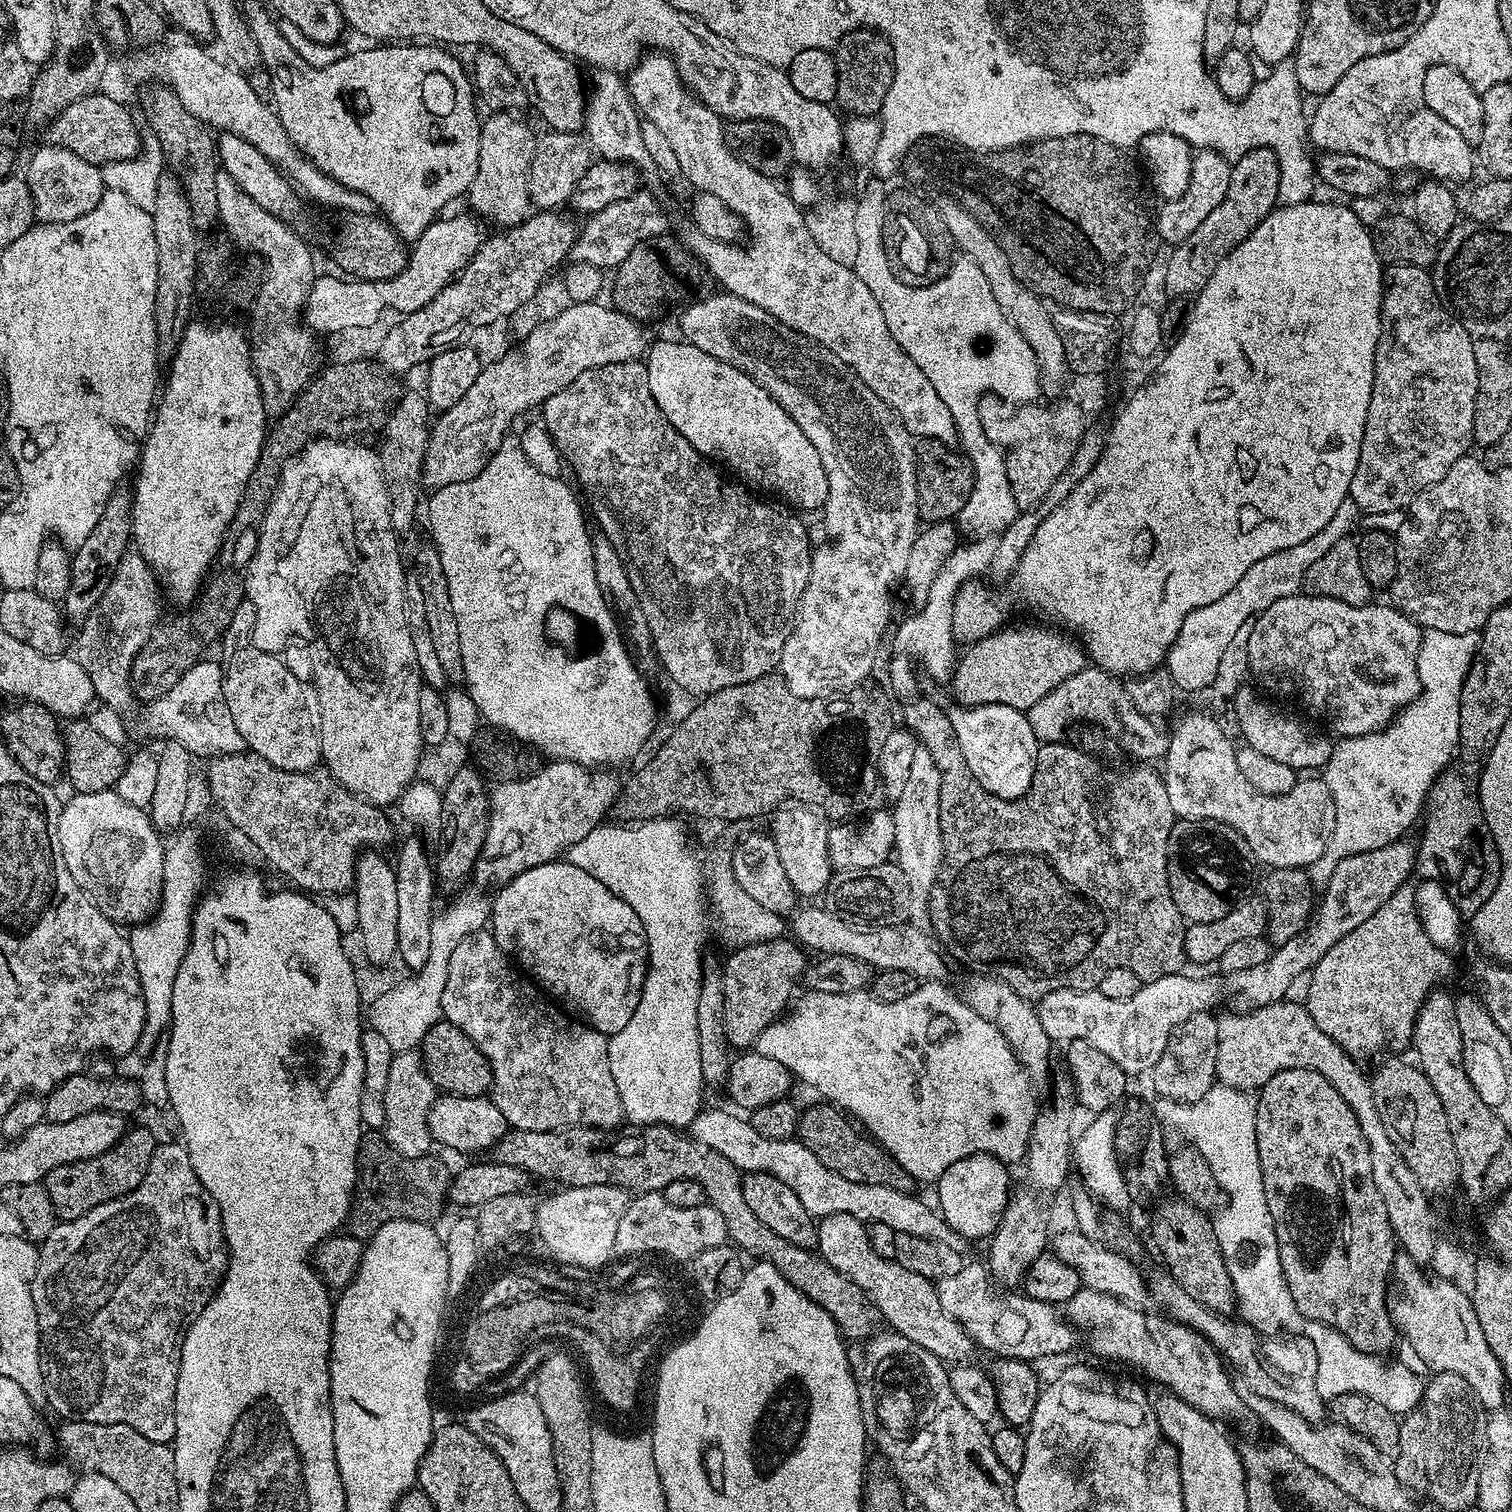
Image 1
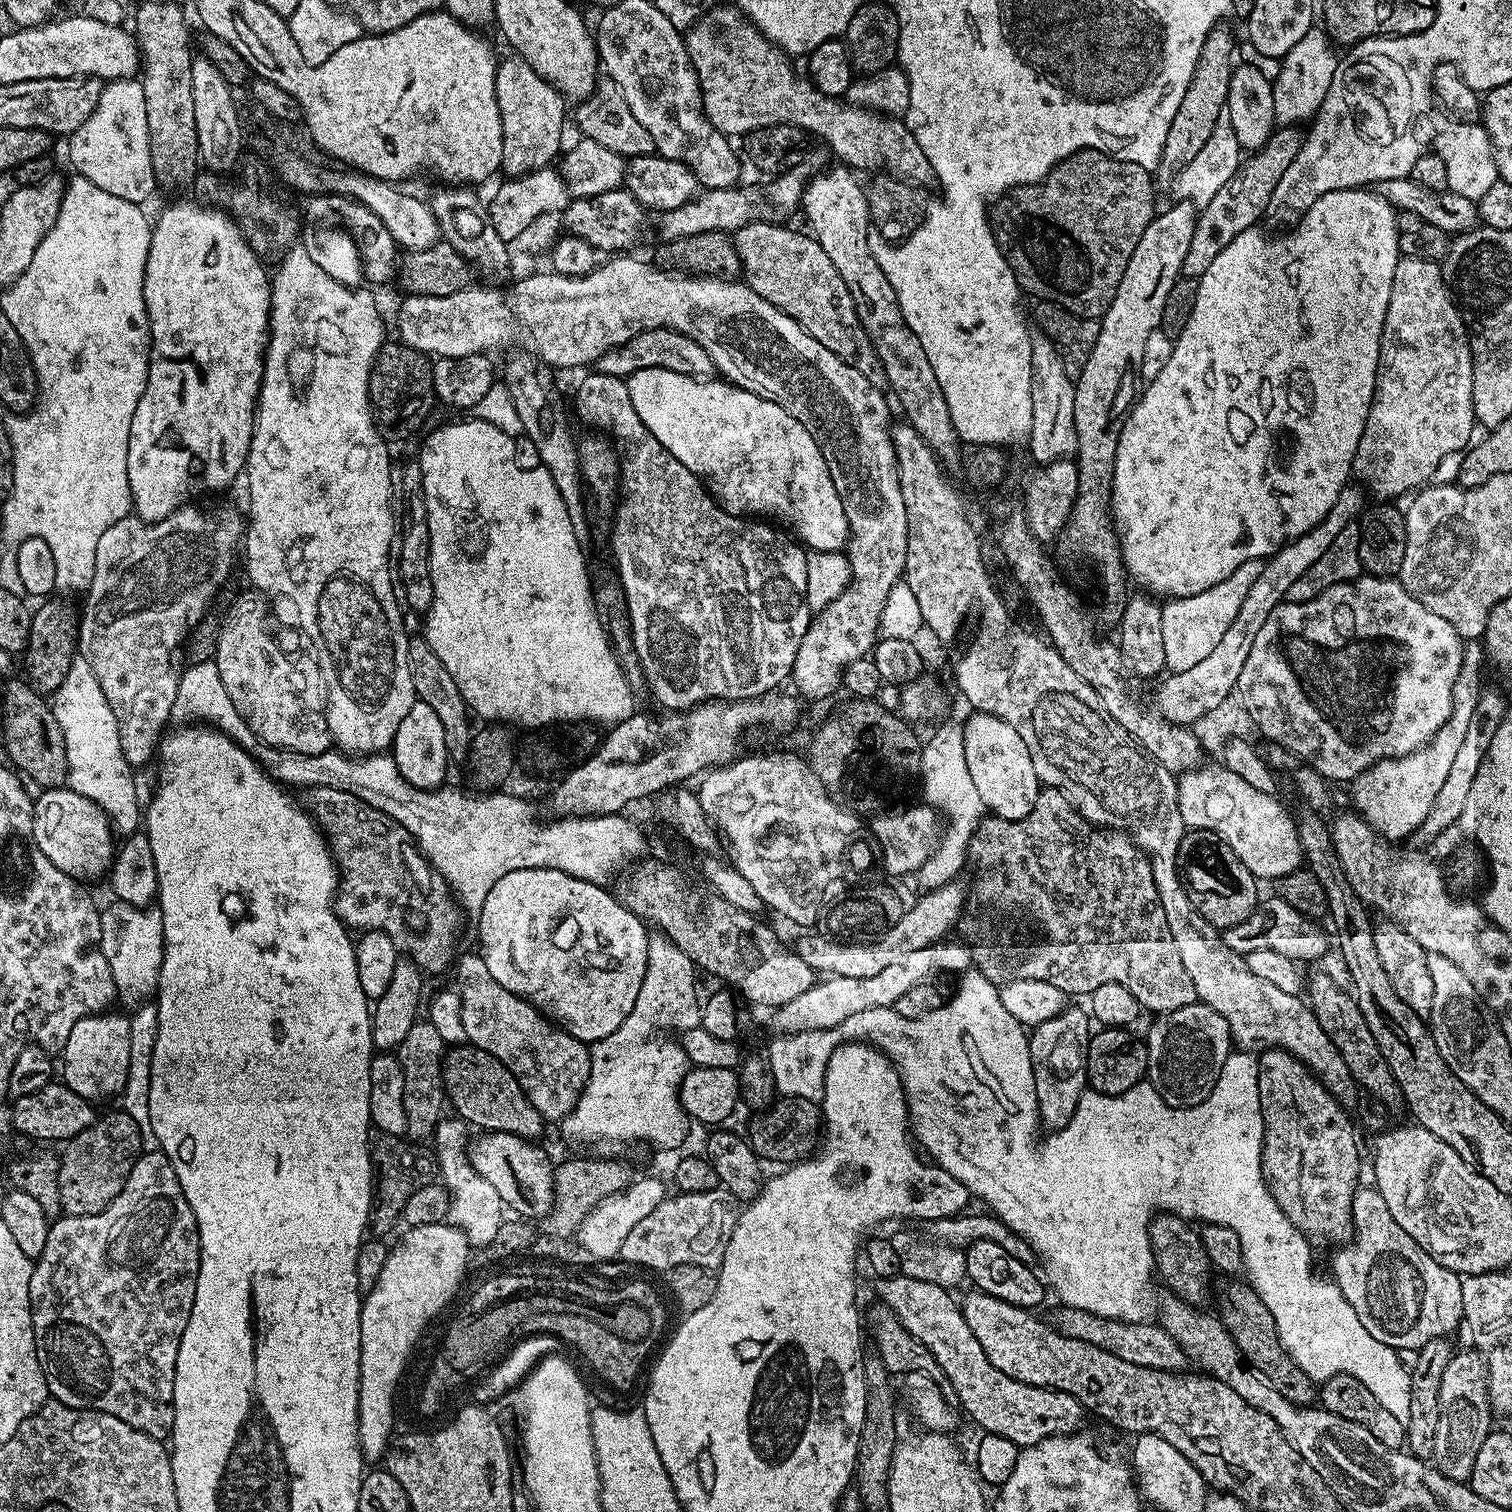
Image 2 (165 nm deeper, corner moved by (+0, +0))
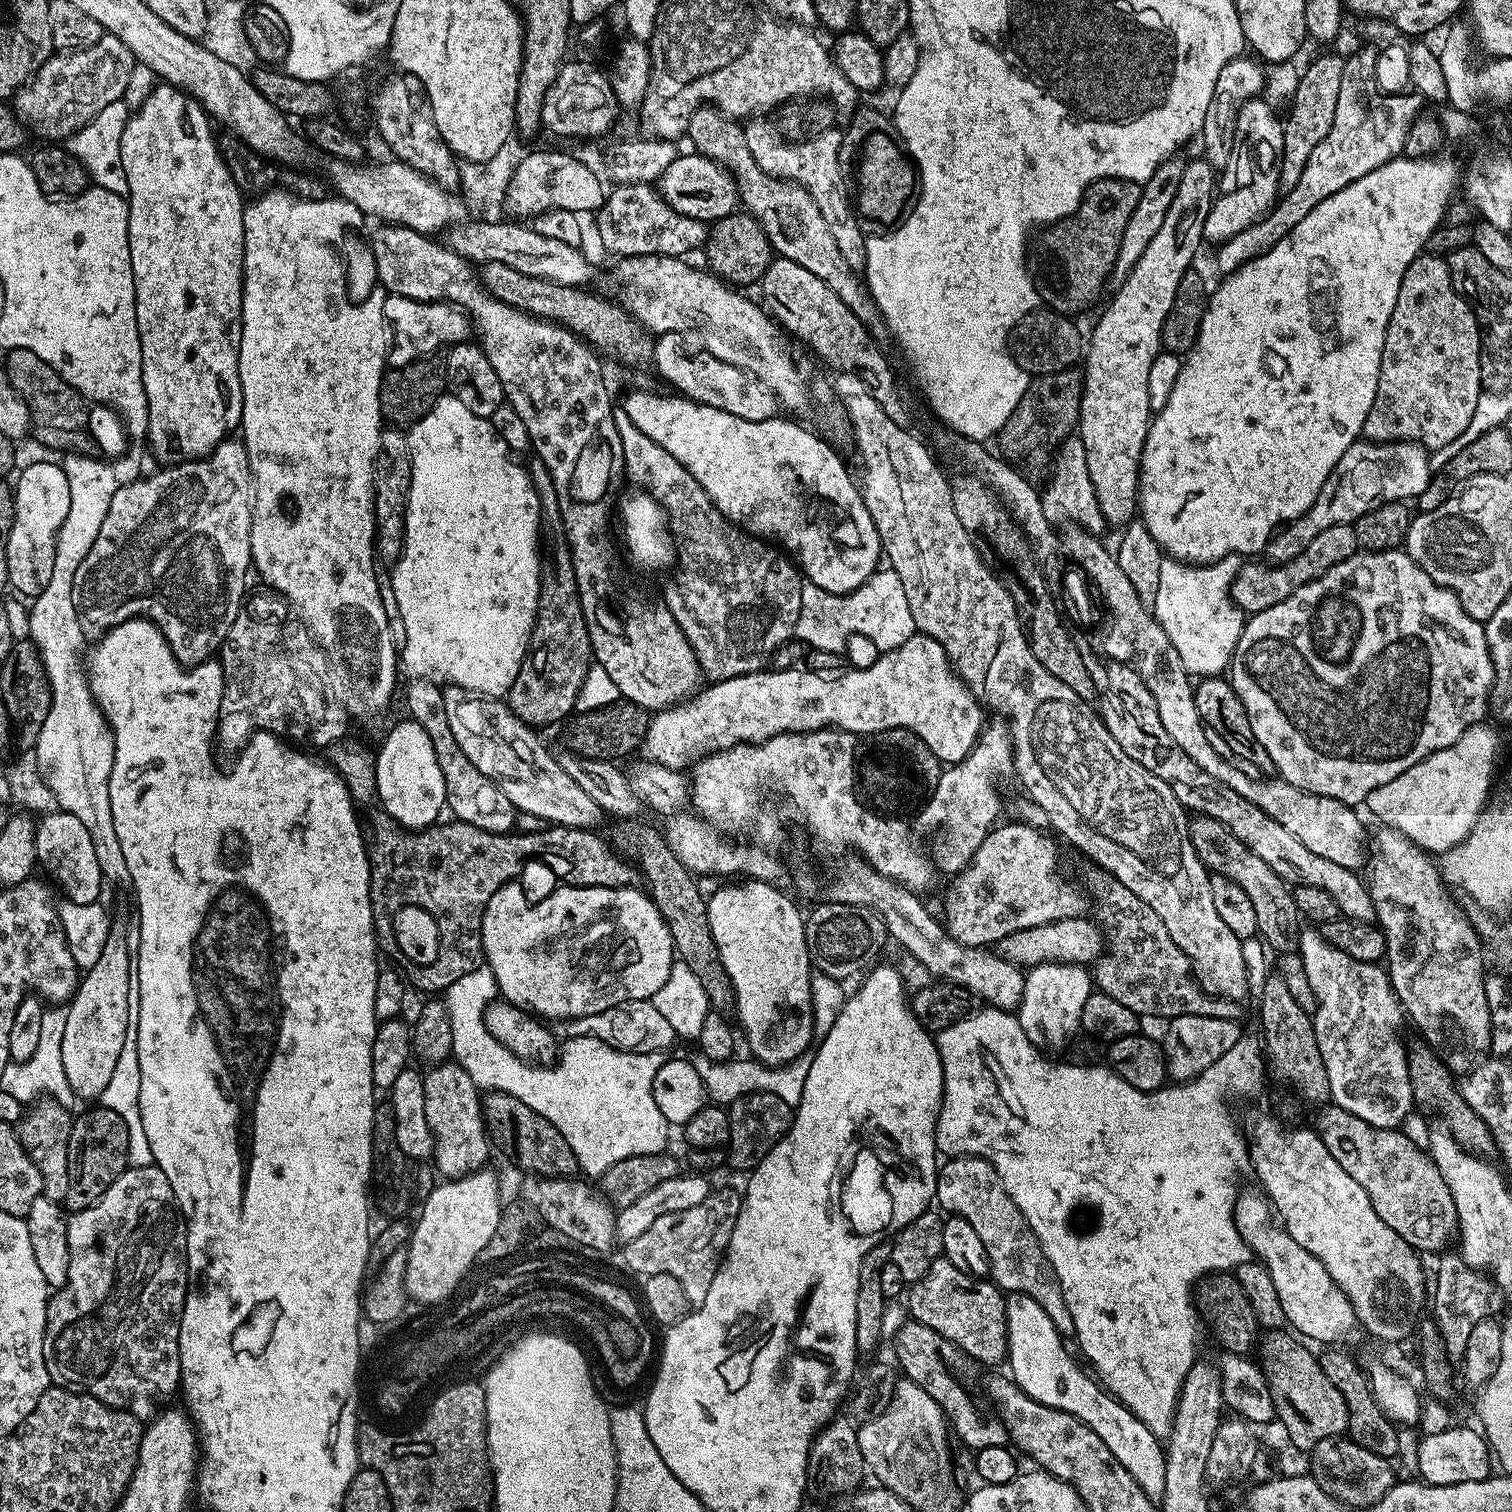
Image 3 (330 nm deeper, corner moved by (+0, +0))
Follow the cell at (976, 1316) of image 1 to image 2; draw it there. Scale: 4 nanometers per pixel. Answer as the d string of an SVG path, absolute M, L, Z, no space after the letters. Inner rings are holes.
M1061 1307L1059 1311L1058 1327L1062 1334L1066 1334L1066 1338L1090 1342L1118 1358L1126 1358L1126 1362L1134 1362L1134 1366L1146 1366L1150 1370L1182 1372L1189 1367L1190 1361L1182 1346L1178 1346L1178 1342L1174 1342L1172 1335L1159 1323L1124 1324L1120 1320L1107 1320L1077 1308Z

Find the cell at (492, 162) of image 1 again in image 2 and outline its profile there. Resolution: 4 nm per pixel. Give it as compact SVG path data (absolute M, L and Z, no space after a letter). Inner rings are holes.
M509 55L497 63L494 94L498 98L498 114L502 118L500 172L511 178L549 167L561 155L566 100L555 85L536 74L520 55Z

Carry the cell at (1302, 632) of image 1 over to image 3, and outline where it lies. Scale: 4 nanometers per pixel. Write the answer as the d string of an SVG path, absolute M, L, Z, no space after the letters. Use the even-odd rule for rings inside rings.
M1358 550L1350 558L1338 562L1338 566L1330 566L1330 570L1306 582L1306 586L1298 586L1298 590L1278 602L1278 606L1251 613L1236 644L1230 665L1231 672L1232 689L1238 694L1238 698L1242 698L1242 706L1246 706L1254 738L1258 738L1258 742L1262 742L1262 750L1270 754L1275 775L1303 792L1334 798L1353 806L1363 805L1374 790L1386 786L1386 782L1394 782L1398 774L1410 770L1410 766L1422 762L1422 758L1458 742L1458 738L1462 738L1466 730L1483 725L1484 716L1486 720L1490 712L1492 683L1496 680L1494 666L1490 662L1490 650L1486 646L1484 624L1470 618L1456 595L1448 588L1438 586L1438 582L1434 582L1434 578L1430 578L1430 574L1426 574L1422 566L1415 564L1404 550Z

